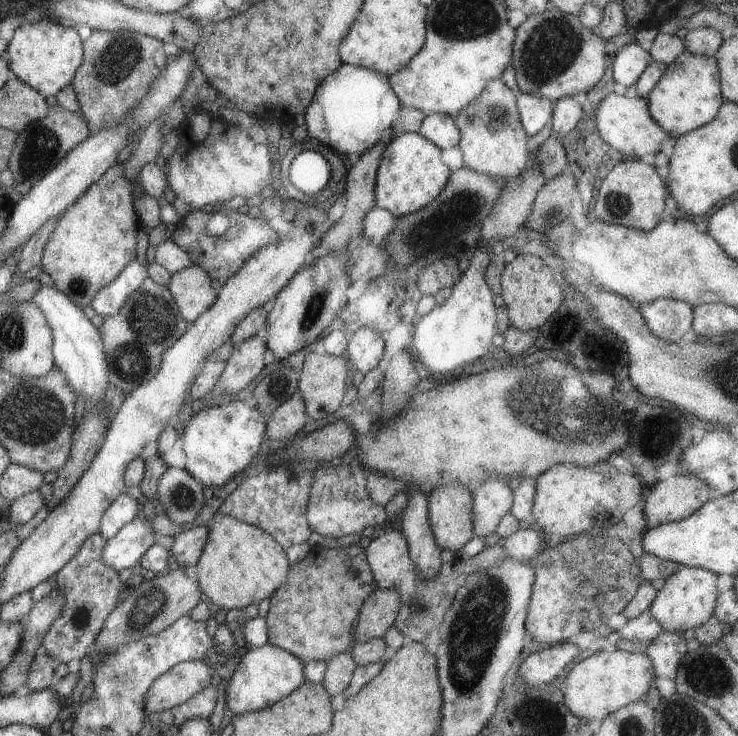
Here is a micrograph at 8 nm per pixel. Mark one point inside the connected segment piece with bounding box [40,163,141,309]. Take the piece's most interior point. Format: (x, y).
(94, 239)

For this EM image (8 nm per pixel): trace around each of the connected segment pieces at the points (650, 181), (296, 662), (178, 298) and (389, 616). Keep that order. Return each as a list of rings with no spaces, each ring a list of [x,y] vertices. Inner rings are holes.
[[[623,158],[596,185],[590,215],[610,225],[622,225],[638,230],[652,230],[663,220],[662,212],[668,197],[667,184],[656,173],[654,164],[642,159]]]
[[[266,643],[248,651],[240,660],[235,674],[226,686],[225,704],[233,717],[263,709],[289,695],[305,680],[304,663],[293,654]]]
[[[198,265],[172,273],[167,284],[182,318],[191,325],[216,300],[217,292],[211,287],[207,272]]]
[[[376,588],[359,609],[360,616],[352,632],[352,646],[383,638],[385,632],[394,624],[400,606],[401,597],[394,589]]]

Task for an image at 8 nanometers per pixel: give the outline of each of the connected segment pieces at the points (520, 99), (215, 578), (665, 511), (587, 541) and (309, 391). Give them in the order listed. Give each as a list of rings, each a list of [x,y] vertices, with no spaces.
[[[524,92],[516,94],[517,109],[524,132],[529,137],[538,134],[552,118],[555,102],[544,97]]]
[[[218,512],[212,522],[196,563],[197,583],[204,598],[226,611],[270,598],[284,584],[290,566],[285,550],[265,530],[246,521]]]
[[[682,474],[656,482],[648,493],[643,508],[648,529],[684,519],[716,497],[700,478]]]
[[[586,532],[567,542],[558,542],[536,559],[531,601],[525,618],[525,629],[541,646],[566,642],[573,634],[598,628],[612,616],[621,613],[643,582],[640,568],[627,544],[601,532]]]
[[[316,350],[306,355],[300,368],[297,390],[303,396],[305,409],[310,418],[328,420],[341,407],[340,404],[342,404],[342,398],[350,380],[346,375],[349,369],[350,365],[344,355],[321,355]]]

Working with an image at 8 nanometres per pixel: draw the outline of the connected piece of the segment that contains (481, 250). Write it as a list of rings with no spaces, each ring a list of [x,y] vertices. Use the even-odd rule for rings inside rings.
[[[492,246],[477,247],[469,259],[469,266],[460,280],[451,288],[451,295],[444,304],[436,305],[412,327],[410,347],[420,359],[420,364],[434,376],[454,372],[456,368],[484,358],[492,348],[492,338],[497,329],[497,306],[494,294],[485,281],[485,270],[494,254]]]

